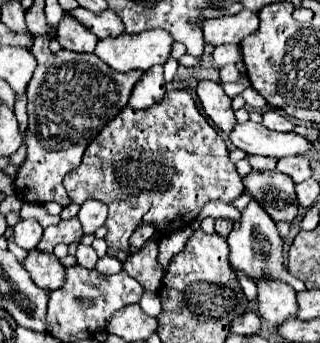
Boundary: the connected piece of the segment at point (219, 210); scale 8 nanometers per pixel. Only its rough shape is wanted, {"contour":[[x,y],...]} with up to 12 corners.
{"contour":[[212,200],[202,208],[191,223],[193,230],[200,229],[207,216],[226,218],[237,222],[241,212],[231,204]]}

